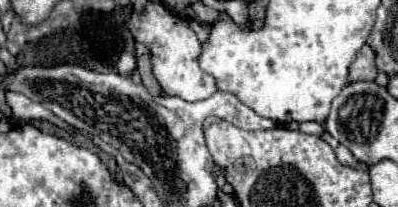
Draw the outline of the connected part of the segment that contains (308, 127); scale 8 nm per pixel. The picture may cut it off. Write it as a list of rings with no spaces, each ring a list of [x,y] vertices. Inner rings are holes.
[[[295,121],[289,122],[286,126],[291,130],[299,130],[307,134],[313,134],[317,136],[322,136],[325,133],[325,128],[323,128],[322,124],[317,122],[304,122],[298,123]]]

